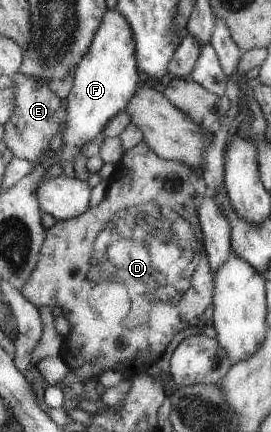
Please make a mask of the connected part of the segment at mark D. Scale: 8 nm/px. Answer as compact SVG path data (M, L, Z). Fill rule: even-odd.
M140 140L134 147L123 152L106 184L103 199L94 207L86 209L84 213L76 217L46 223L45 238L39 249L39 258L27 281L28 287L25 287L23 292L26 299L36 307L57 304L61 309L61 315L69 322L67 334L63 337L61 348L57 353L68 368L68 373L58 385L63 393L64 404L61 407L66 413L70 408L76 408L76 400L79 397L84 399L86 385L97 379L103 371L117 371L127 378L134 374L144 374L146 369L158 359L158 355L162 355L162 351L166 349L166 345L170 343L176 331L186 329L186 327L202 328L205 325L207 317L202 313L204 309L208 309L213 299L212 287L214 287L215 271L209 266L205 239L200 229L200 221L197 219L197 207L201 205L201 197L206 193L203 169L191 168L177 161L162 159L149 144Z

